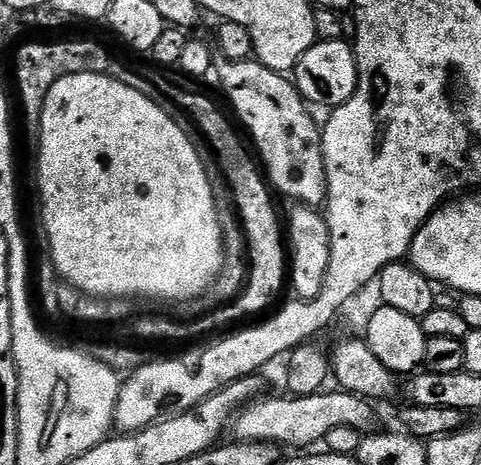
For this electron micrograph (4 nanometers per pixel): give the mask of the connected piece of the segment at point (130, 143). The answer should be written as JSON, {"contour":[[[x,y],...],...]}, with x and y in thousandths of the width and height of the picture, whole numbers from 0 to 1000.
{"contour":[[[173,155],[170,159],[146,159],[137,168],[129,168],[121,176],[112,176],[112,185],[104,194],[104,202],[91,222],[87,237],[87,254],[83,256],[83,280],[79,286],[83,299],[83,363],[77,366],[75,378],[83,385],[83,456],[91,462],[91,499],[100,505],[100,533],[108,540],[108,568],[116,574],[116,585],[125,591],[127,604],[152,611],[154,617],[173,628],[185,641],[243,641],[241,637],[301,637],[308,645],[399,645],[405,637],[416,637],[435,626],[441,609],[447,606],[451,589],[462,581],[466,570],[466,505],[457,492],[457,471],[453,469],[453,452],[445,434],[445,417],[441,402],[432,389],[428,366],[420,357],[420,348],[407,329],[407,316],[395,305],[391,295],[372,271],[341,243],[335,232],[320,219],[312,219],[312,211],[304,211],[304,202],[287,202],[287,194],[279,194],[270,185],[262,185],[254,176],[245,176],[237,168],[216,161],[212,155]]]}

